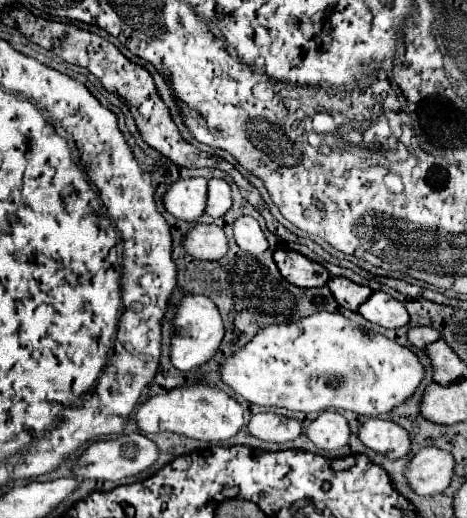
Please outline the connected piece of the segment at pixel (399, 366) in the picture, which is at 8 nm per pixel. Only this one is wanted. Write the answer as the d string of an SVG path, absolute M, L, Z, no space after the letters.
M328 311L314 313L314 317L306 317L290 325L270 325L258 331L254 341L222 363L220 371L226 385L256 405L284 407L304 413L348 409L368 417L390 413L390 409L406 403L416 393L426 373L420 359L408 347L402 347L384 335L360 331L344 315Z

